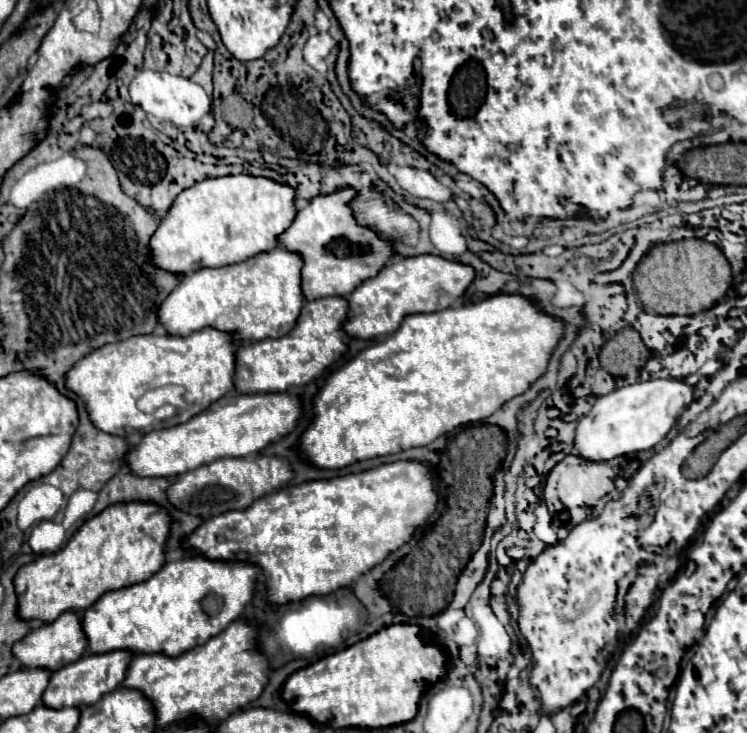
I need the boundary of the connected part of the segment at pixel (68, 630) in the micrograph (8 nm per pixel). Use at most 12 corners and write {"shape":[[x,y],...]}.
{"shape":[[61,614],[13,644],[21,670],[55,672],[87,648],[81,618]]}

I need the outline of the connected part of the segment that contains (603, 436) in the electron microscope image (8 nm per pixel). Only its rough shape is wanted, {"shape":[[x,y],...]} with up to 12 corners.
{"shape":[[683,380],[597,398],[575,428],[589,462],[651,450],[693,402]]}

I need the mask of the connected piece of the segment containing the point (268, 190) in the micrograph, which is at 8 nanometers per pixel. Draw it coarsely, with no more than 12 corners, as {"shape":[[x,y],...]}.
{"shape":[[247,174],[173,200],[149,262],[193,274],[277,246],[295,192]]}

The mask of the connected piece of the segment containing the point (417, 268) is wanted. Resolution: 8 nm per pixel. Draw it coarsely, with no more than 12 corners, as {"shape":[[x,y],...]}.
{"shape":[[393,258],[345,296],[343,332],[393,334],[455,306],[471,266]]}

